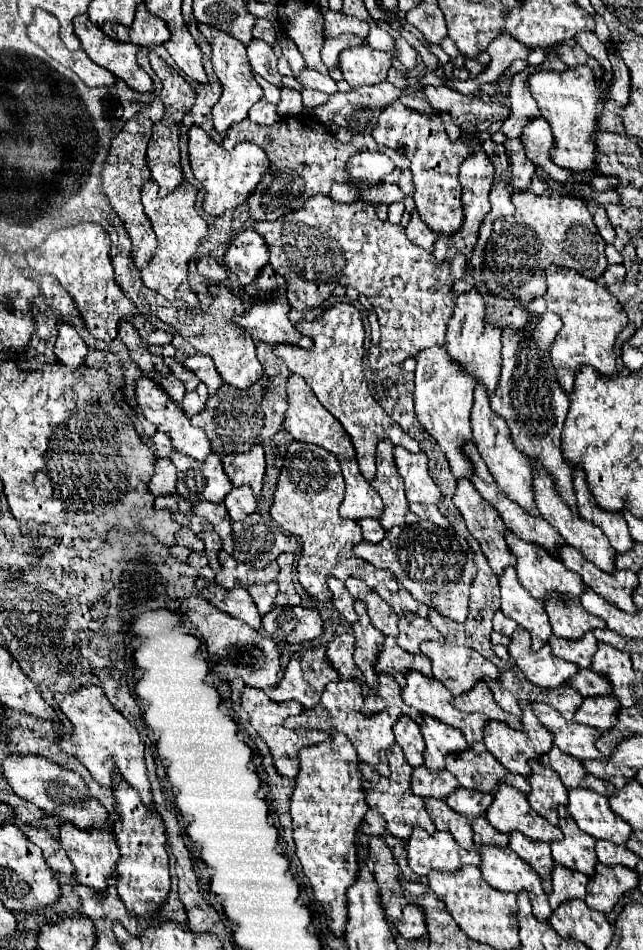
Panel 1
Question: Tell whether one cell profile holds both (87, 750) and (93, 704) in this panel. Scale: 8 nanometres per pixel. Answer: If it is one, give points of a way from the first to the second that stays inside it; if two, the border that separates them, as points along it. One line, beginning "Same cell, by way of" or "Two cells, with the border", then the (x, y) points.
Same cell, by way of (96, 727)

